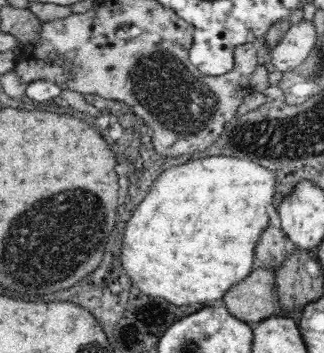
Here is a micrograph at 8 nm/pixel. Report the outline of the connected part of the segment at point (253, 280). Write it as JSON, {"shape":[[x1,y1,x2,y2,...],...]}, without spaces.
{"shape":[[262,266,253,268,244,280,224,294,221,304,232,316,251,325,281,313,275,271]]}

